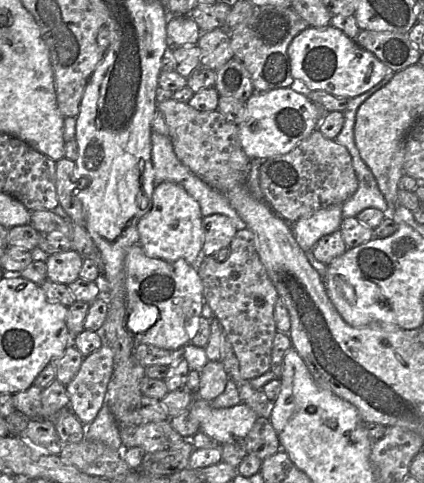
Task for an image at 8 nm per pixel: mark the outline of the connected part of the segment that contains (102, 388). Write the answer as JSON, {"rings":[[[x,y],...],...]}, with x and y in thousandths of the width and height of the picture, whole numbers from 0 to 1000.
{"rings":[[[243,710],[231,725],[196,741],[184,770],[156,797],[163,845],[200,884],[222,870],[248,832],[267,766],[267,727]]]}

